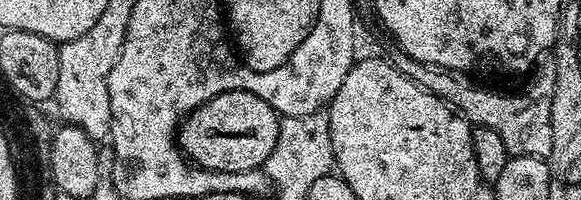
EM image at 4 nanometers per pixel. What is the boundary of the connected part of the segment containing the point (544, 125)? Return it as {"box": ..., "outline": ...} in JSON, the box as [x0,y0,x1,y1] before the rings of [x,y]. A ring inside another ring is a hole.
{"box":[390,51,556,157],"outline":[[[399,51],[393,52],[390,60],[402,75],[414,79],[426,91],[438,95],[451,105],[457,113],[468,118],[473,126],[481,125],[498,131],[506,151],[513,157],[552,156],[552,100],[556,86],[556,58],[548,55],[535,66],[531,74],[532,82],[524,89],[521,97],[507,97],[504,93],[495,93],[492,89],[479,89],[467,81],[467,76],[450,69],[438,69],[434,65],[424,65],[421,61],[410,59]]]}

